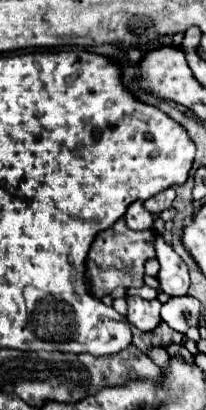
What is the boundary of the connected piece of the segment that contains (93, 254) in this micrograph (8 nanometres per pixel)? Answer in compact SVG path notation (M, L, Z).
M124 219L116 221L110 229L102 231L94 239L88 259L86 259L86 277L88 277L86 281L90 285L92 297L100 299L100 297L112 293L116 287L124 287L124 289L142 287L144 285L144 263L148 259L156 257L154 239L156 239L154 229L132 231L132 229L128 229Z

